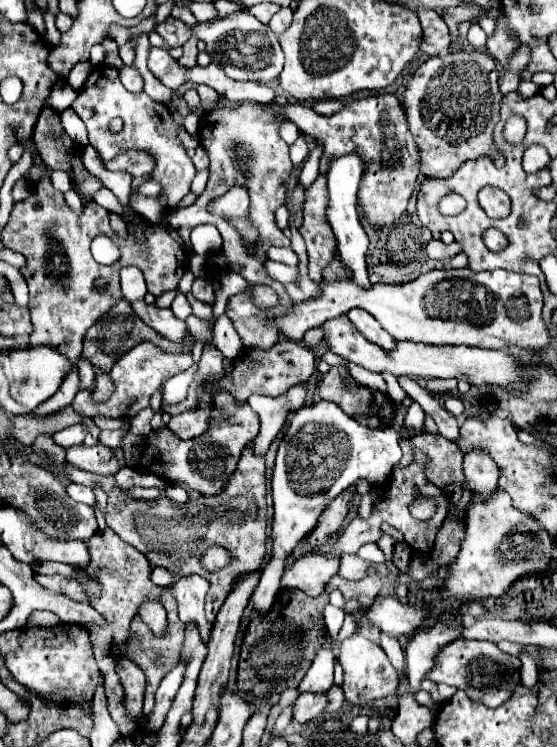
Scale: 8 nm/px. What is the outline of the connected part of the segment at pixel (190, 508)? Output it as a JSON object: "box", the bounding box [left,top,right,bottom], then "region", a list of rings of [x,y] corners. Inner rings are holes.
{"box":[57,446,267,622],"region":[[[249,446],[243,450],[243,456],[237,464],[237,470],[229,478],[225,490],[207,498],[207,500],[189,500],[185,504],[177,504],[167,496],[157,500],[137,500],[129,498],[125,490],[115,486],[113,476],[93,476],[73,468],[65,462],[62,468],[57,468],[59,474],[67,474],[71,482],[83,486],[99,486],[107,494],[107,508],[105,520],[107,526],[113,528],[125,542],[133,548],[143,552],[153,564],[163,566],[175,572],[179,578],[201,574],[209,582],[209,591],[205,596],[205,612],[209,622],[215,621],[219,608],[223,606],[225,598],[231,594],[233,586],[243,574],[255,572],[261,568],[265,558],[265,528],[267,528],[267,506],[265,506],[265,460],[257,458]],[[249,500],[257,504],[257,518],[247,518],[245,508]],[[207,546],[223,546],[231,554],[231,562],[215,572],[207,572],[201,568],[199,558],[207,550]]]}

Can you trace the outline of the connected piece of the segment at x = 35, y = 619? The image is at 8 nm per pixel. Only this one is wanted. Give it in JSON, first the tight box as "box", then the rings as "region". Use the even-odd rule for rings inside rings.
{"box":[27,610,61,626],"region":[[[37,610],[29,616],[27,620],[29,626],[59,626],[61,620],[57,616],[53,616],[51,612],[45,612],[45,610]]]}

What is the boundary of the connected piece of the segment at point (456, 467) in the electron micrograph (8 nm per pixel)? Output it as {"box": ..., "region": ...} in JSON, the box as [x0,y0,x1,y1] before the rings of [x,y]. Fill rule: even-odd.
{"box":[399,434,463,488],"region":[[[421,434],[411,438],[409,442],[401,442],[403,448],[403,458],[399,466],[409,466],[413,462],[413,450],[419,448],[425,454],[429,454],[429,464],[427,464],[427,478],[439,486],[445,488],[449,484],[463,484],[463,454],[457,450],[455,442],[445,440],[439,434]]]}

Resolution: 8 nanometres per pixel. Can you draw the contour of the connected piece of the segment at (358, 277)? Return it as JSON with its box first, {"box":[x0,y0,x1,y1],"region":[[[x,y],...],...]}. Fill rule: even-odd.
{"box":[327,156,369,288],"region":[[[341,156],[333,160],[333,166],[329,168],[327,176],[327,186],[329,186],[329,208],[327,208],[327,218],[331,222],[333,234],[337,238],[337,252],[343,262],[343,266],[351,272],[349,280],[361,288],[369,288],[369,276],[367,276],[367,264],[365,264],[365,254],[369,248],[367,234],[359,222],[357,216],[357,190],[359,190],[359,180],[363,176],[365,162],[361,156]]]}

